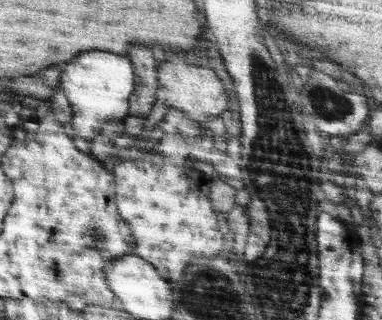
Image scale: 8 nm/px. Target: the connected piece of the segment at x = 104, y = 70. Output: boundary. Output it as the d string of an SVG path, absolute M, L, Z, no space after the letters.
M89 51L81 53L77 61L69 61L61 75L61 89L73 110L73 129L75 136L93 140L102 133L106 121L124 119L129 109L129 97L135 89L135 73L127 57L107 53L107 51Z

